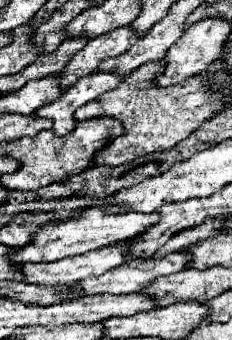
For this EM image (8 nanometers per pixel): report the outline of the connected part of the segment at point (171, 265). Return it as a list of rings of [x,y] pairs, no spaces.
[[[183,252],[167,254],[161,260],[133,258],[133,260],[129,260],[129,264],[121,264],[121,268],[113,268],[101,276],[91,276],[91,278],[79,280],[77,284],[81,286],[81,290],[85,294],[99,294],[99,292],[131,294],[131,292],[139,292],[143,286],[147,286],[157,276],[181,272],[183,268],[187,268],[189,260],[191,260],[191,256],[183,254]]]

